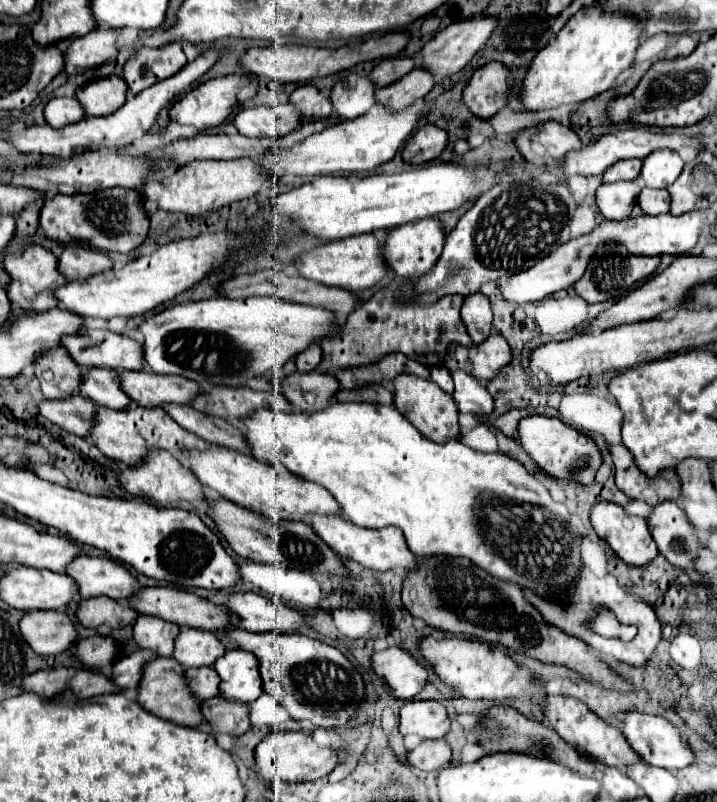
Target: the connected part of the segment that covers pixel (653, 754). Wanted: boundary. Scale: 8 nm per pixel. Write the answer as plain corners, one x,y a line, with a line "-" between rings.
626,711
624,717
620,719
620,725
618,729
622,731
622,735
626,737
626,741
630,743
630,747
634,749
634,753
650,763
650,765
656,765
656,767
662,767
662,769
668,769
668,771
676,771
676,769
682,769
682,767
688,767
692,763
692,749
690,745
686,743
684,735
680,733
678,727
670,725
666,719
662,717
656,717
656,715
644,715
644,713
636,713
636,711

